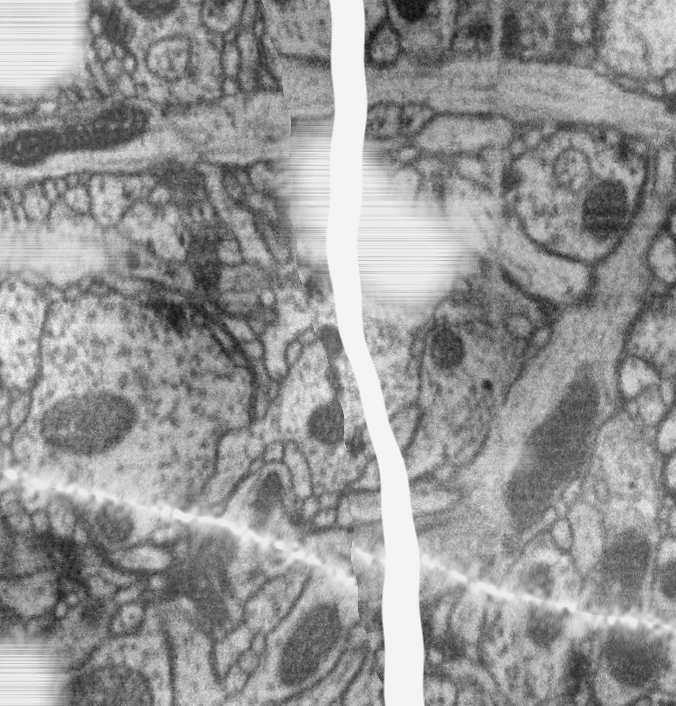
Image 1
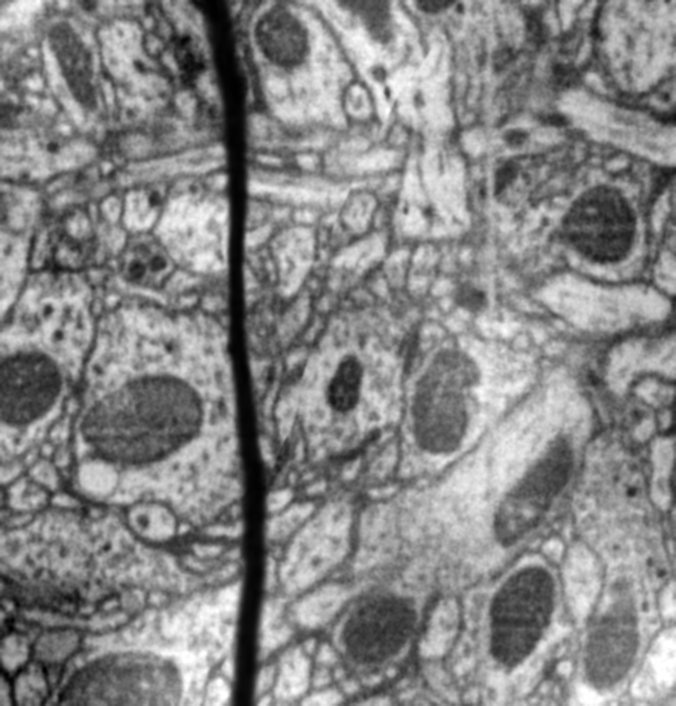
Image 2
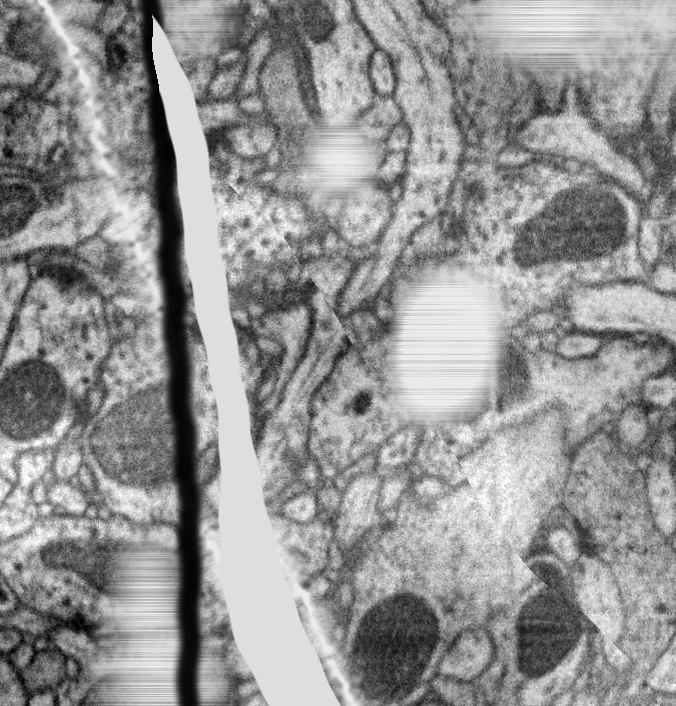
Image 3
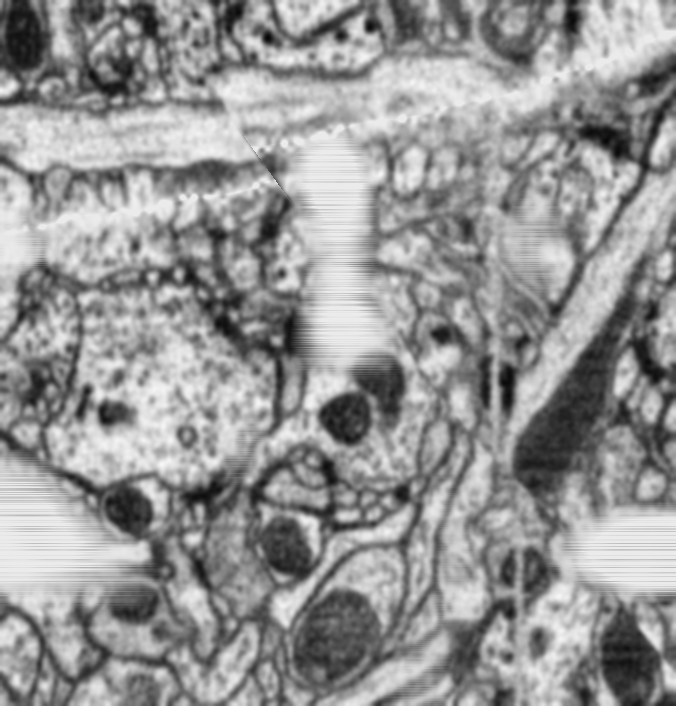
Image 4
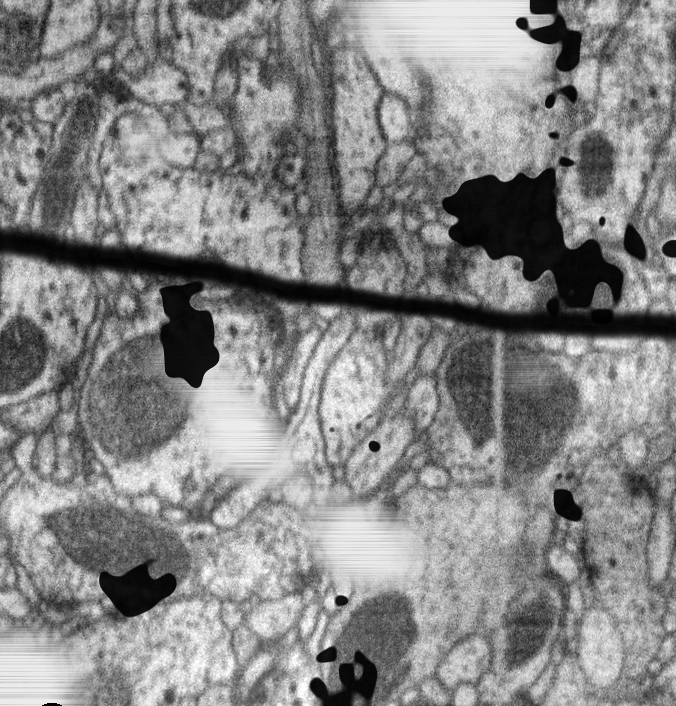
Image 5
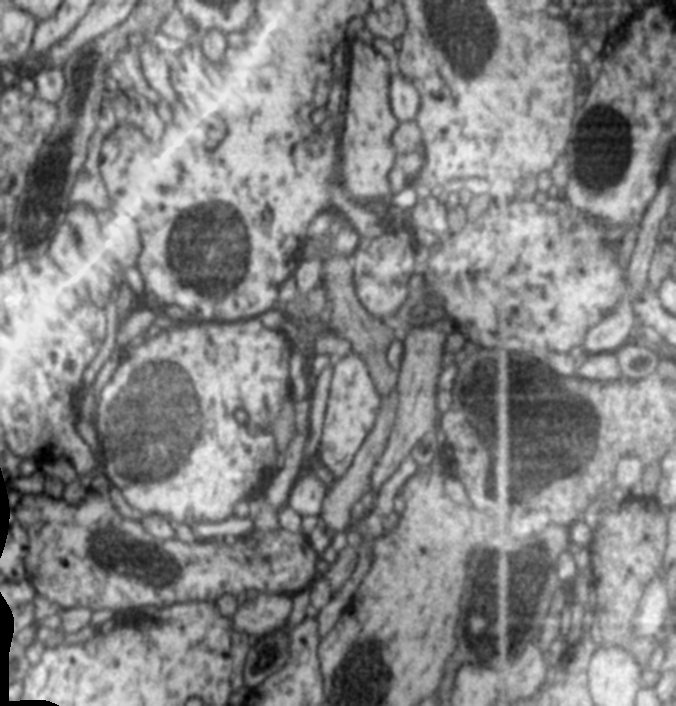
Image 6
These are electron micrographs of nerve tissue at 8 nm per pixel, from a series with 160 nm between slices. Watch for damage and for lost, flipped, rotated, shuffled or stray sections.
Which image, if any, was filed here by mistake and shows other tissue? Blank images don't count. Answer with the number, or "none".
none

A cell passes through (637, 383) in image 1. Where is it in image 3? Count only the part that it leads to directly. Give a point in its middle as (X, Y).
(665, 391)

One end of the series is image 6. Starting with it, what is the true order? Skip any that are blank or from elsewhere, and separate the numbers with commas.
6, 5, 3, 2, 1, 4

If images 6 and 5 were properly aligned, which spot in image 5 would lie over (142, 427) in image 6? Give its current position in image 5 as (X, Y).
(138, 410)

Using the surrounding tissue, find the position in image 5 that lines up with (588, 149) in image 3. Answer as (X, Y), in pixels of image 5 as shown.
(599, 192)

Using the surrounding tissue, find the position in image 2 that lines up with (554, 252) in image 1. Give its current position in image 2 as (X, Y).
(552, 261)

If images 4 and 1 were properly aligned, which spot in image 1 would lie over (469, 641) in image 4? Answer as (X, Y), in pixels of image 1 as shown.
(472, 609)

